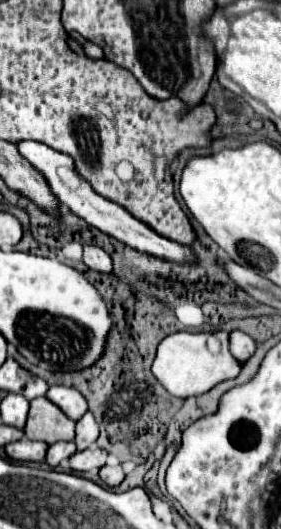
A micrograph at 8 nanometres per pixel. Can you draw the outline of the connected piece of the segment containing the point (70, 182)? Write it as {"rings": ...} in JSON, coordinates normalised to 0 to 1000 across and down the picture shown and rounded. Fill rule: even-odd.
{"rings":[[[114,265],[71,268],[71,272],[64,272],[64,284],[71,284],[71,291],[78,291],[121,318],[135,318],[135,321],[164,333],[164,340],[171,340],[192,371],[214,378],[214,386],[235,389],[242,397],[256,397],[256,401],[263,401],[270,408],[285,408],[292,416],[306,416],[313,423],[327,423],[335,431],[349,431],[356,439],[391,442],[399,450],[456,461],[463,469],[477,469],[477,473],[491,473],[491,476],[512,476],[512,480],[577,488],[577,491],[591,491],[591,495],[619,495],[619,499],[698,499],[698,480],[683,476],[683,469],[669,469],[669,465],[655,465],[655,461],[633,461],[633,457],[612,457],[612,454],[598,454],[598,450],[562,446],[534,427],[520,427],[512,420],[484,416],[484,412],[477,412],[470,405],[456,405],[427,386],[406,386],[406,382],[377,378],[370,371],[342,367],[342,363],[327,359],[327,352],[270,325],[263,302],[256,302],[242,291],[206,287],[206,284],[149,272],[149,268],[114,268]]]}

